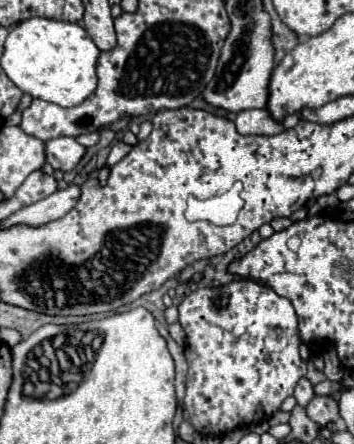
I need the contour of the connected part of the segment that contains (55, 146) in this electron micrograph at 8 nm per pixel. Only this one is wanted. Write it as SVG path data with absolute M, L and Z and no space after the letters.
M53 138L49 142L45 142L45 160L63 172L71 172L79 160L83 158L85 148L75 140L75 138Z

